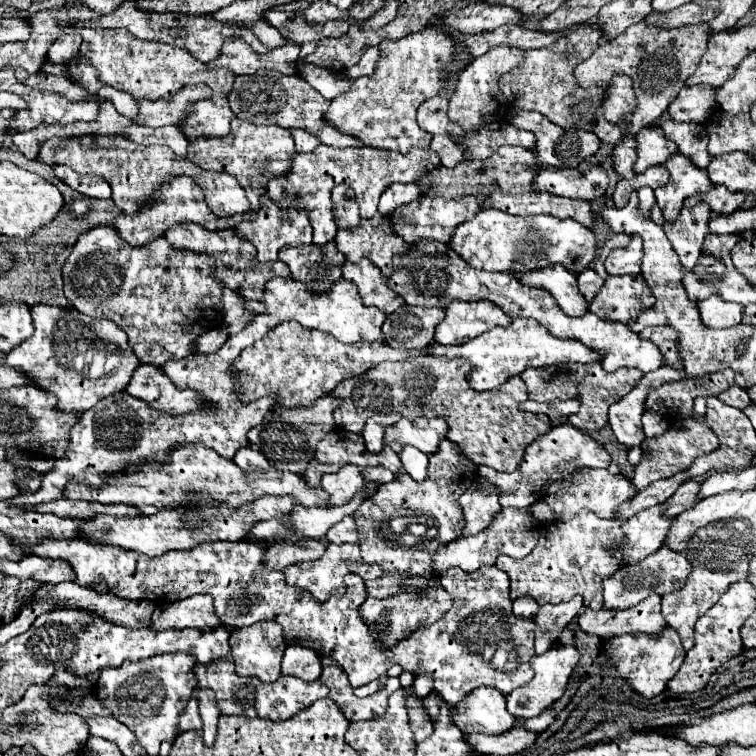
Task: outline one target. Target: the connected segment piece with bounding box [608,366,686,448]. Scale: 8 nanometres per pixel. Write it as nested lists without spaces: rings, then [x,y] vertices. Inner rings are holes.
[[[662,366],[654,372],[644,374],[644,378],[624,396],[624,400],[618,400],[616,404],[610,406],[608,410],[608,424],[616,436],[616,440],[628,448],[640,446],[642,440],[646,438],[640,426],[640,416],[644,414],[644,400],[646,394],[652,388],[662,386],[664,382],[674,382],[686,378],[684,370],[674,370],[668,366]]]

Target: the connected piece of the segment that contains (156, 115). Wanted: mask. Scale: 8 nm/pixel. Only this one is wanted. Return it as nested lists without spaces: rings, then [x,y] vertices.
[[[196,84],[190,88],[182,88],[174,100],[136,100],[138,116],[134,116],[134,124],[158,128],[158,126],[178,126],[188,114],[188,106],[194,100],[210,98],[210,88],[206,84]]]

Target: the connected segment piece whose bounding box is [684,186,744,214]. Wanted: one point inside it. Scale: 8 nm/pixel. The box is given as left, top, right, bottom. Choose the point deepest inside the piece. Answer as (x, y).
(722, 201)

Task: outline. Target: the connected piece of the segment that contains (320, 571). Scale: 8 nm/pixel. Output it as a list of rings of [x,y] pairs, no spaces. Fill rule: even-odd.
[[[328,544],[324,556],[320,560],[314,562],[298,562],[292,564],[290,568],[284,568],[286,574],[286,584],[296,586],[296,588],[304,588],[308,590],[316,600],[328,600],[332,596],[332,592],[344,595],[345,584],[344,576],[350,573],[361,576],[364,581],[373,580],[382,576],[382,569],[377,564],[366,564],[360,562],[360,546],[358,544]]]

